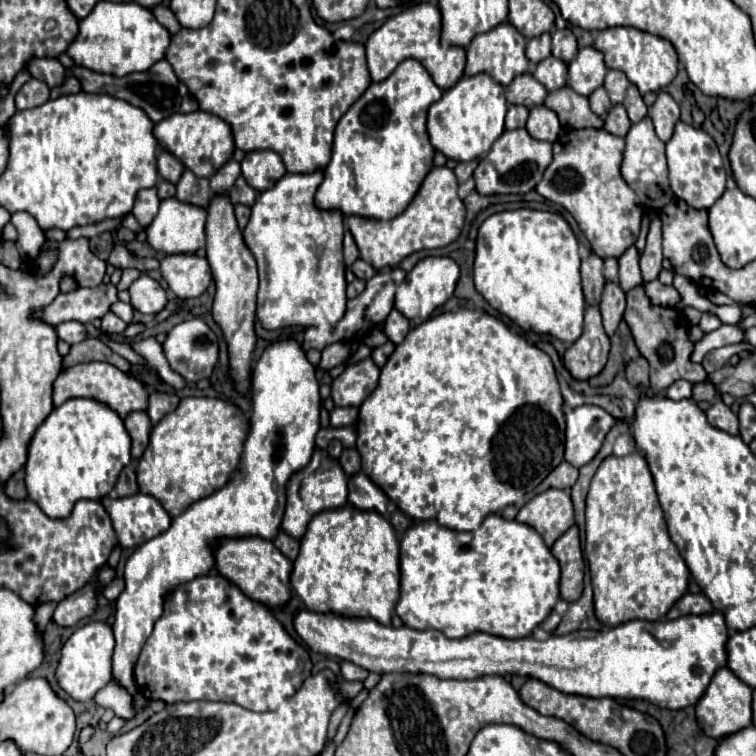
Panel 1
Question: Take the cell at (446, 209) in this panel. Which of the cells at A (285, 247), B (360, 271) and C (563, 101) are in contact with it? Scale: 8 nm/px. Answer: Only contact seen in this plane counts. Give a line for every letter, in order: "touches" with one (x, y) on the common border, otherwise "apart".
A: touches (345, 223)
B: touches (369, 263)
C: apart

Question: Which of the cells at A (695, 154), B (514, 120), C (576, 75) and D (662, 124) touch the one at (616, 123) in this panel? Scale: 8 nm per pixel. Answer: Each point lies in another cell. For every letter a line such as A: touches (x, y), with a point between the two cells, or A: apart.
A: apart
B: apart
C: apart
D: apart

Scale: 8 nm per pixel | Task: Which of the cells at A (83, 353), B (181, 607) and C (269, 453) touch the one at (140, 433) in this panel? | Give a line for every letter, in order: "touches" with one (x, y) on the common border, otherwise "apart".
A: apart
B: apart
C: apart

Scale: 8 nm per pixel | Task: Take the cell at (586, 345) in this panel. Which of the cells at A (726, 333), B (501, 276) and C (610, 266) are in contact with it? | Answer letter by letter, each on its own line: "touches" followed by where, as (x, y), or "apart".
A: apart
B: touches (582, 326)
C: apart

